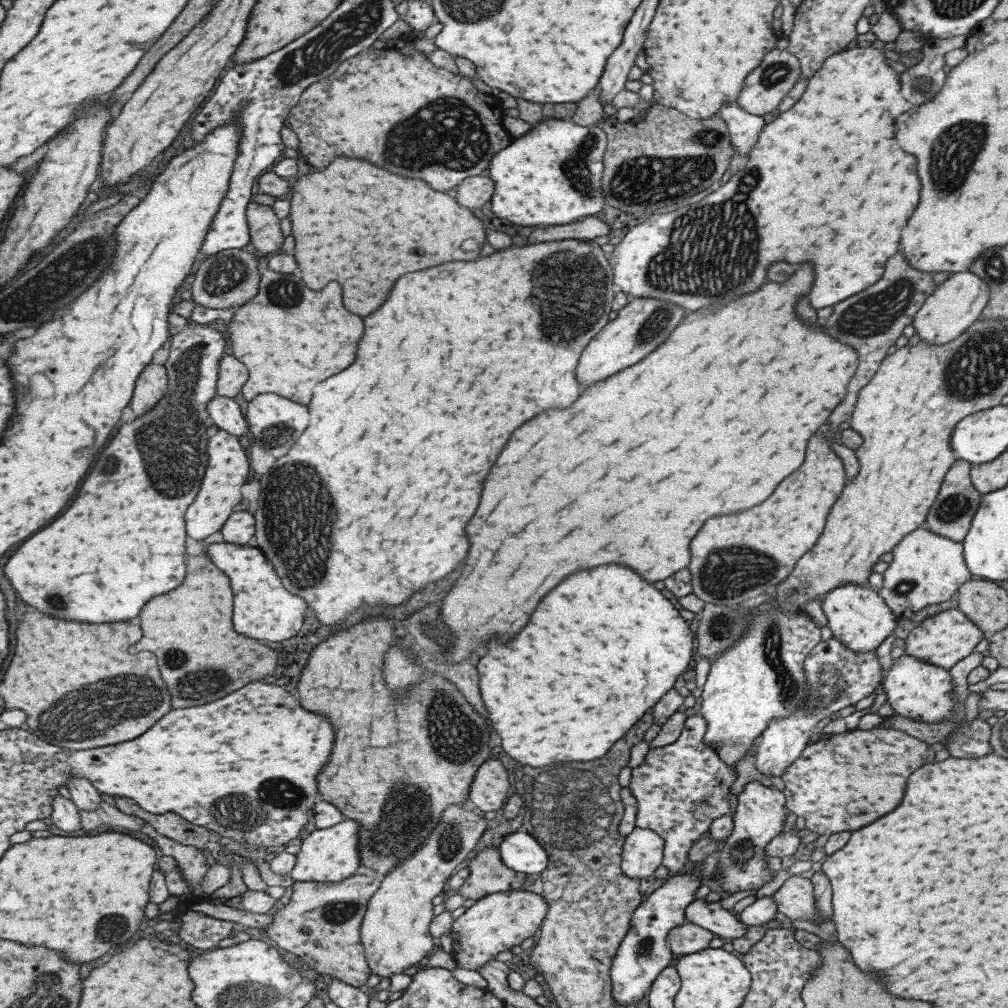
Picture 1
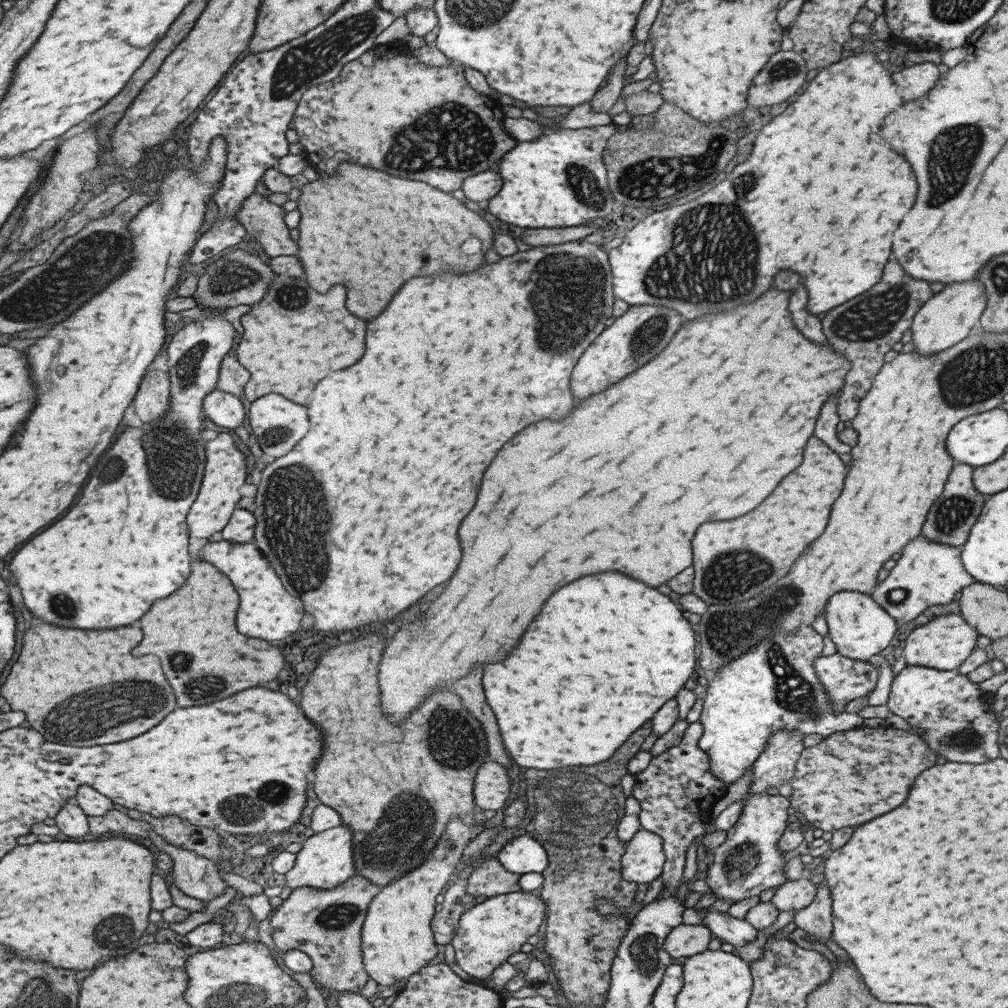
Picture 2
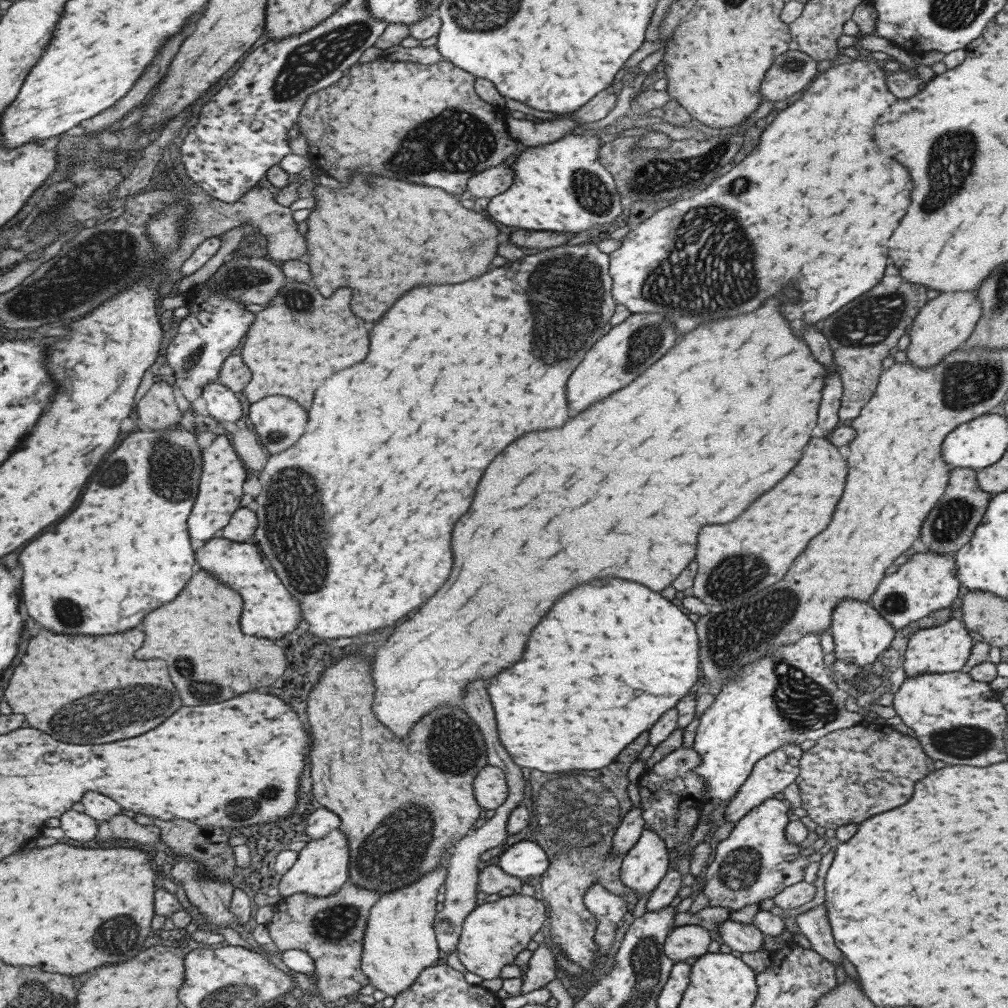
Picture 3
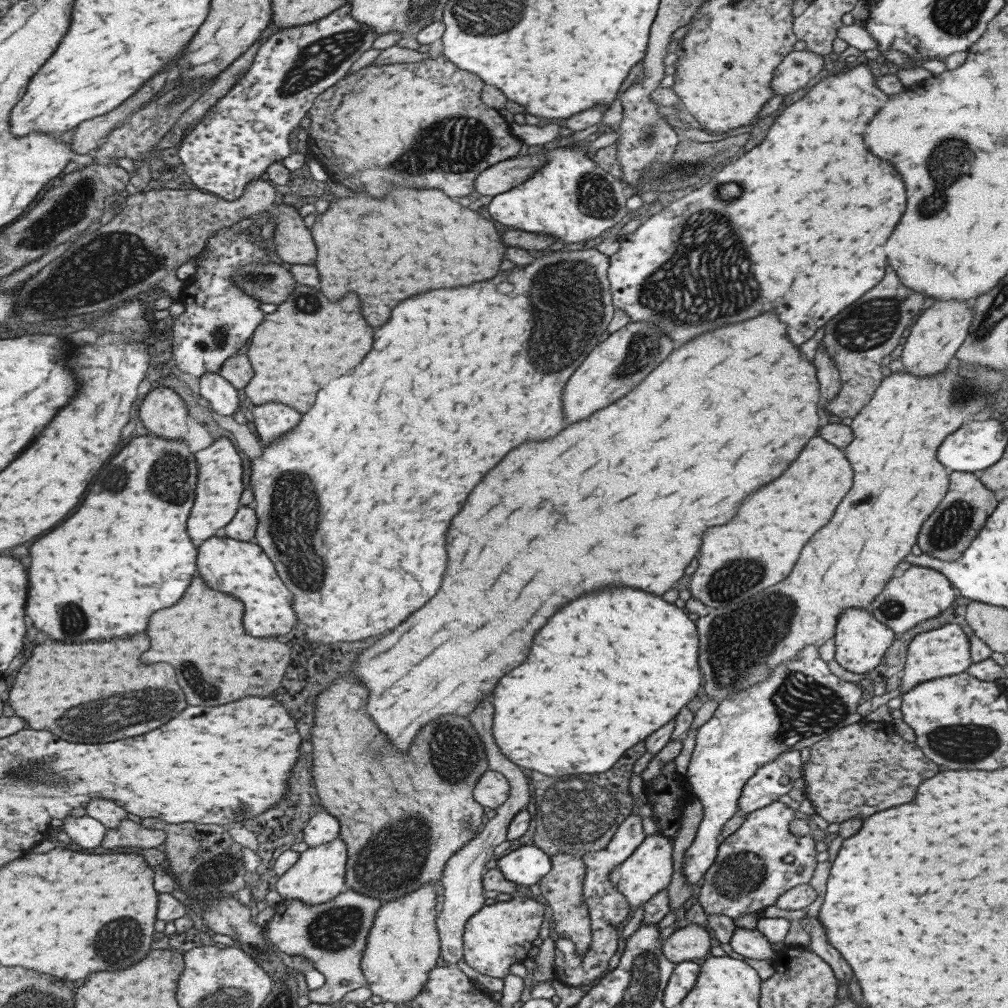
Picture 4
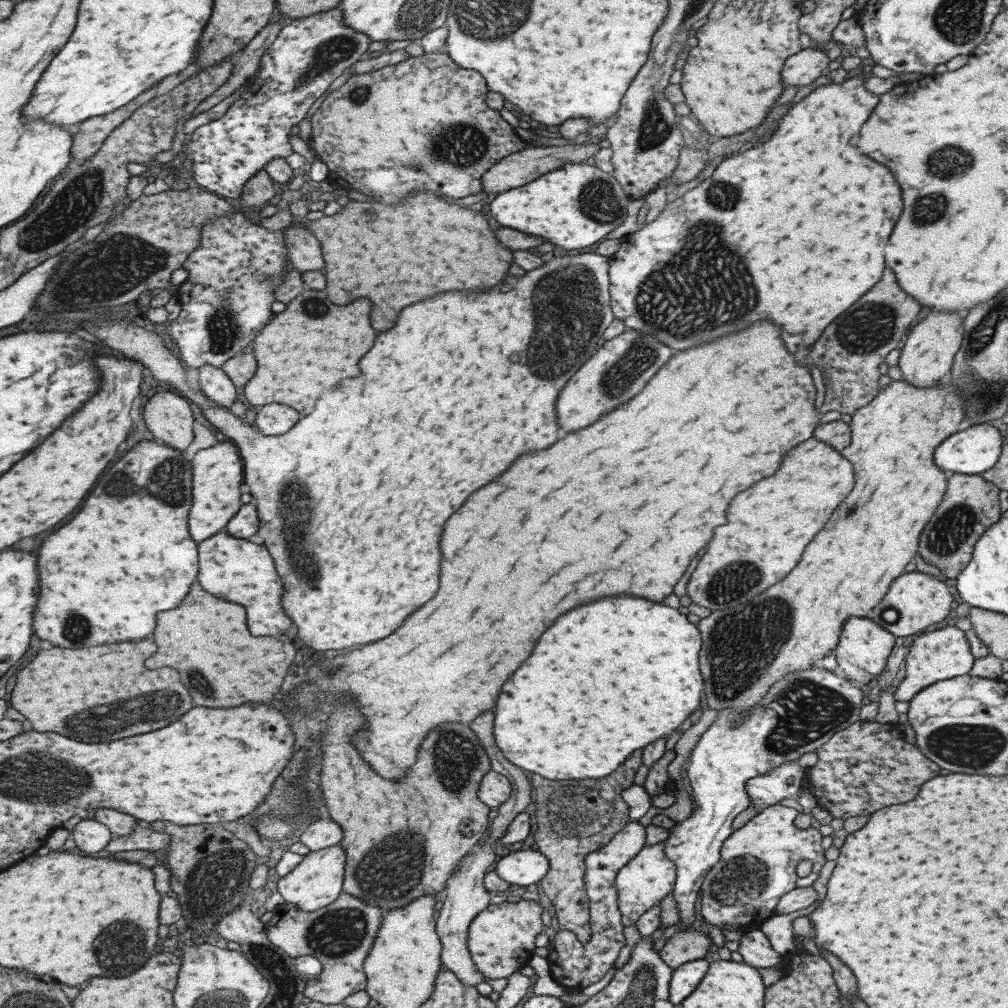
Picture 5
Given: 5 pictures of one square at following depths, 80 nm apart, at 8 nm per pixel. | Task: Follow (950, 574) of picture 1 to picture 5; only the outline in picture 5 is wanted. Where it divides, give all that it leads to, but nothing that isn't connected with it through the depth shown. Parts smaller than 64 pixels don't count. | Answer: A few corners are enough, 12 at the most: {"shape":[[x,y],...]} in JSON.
{"shape":[[919,571],[894,578],[866,614],[895,637],[921,634],[951,592]]}

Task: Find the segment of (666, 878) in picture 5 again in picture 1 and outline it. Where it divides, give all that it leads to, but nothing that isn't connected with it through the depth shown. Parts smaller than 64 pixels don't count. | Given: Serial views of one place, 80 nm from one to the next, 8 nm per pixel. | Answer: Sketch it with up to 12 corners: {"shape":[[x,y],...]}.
{"shape":[[635,827],[624,836],[620,868],[645,878],[662,864],[661,837]]}

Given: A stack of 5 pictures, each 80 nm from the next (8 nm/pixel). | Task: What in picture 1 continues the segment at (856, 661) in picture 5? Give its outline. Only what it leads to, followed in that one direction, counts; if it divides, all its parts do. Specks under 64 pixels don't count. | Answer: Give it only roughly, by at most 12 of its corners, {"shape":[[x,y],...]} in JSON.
{"shape":[[841,583],[820,607],[832,637],[876,649],[898,619],[877,589]]}

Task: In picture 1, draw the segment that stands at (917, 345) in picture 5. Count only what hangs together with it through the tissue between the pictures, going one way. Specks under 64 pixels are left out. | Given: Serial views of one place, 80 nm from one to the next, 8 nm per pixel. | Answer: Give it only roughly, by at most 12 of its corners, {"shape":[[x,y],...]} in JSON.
{"shape":[[949,275],[911,324],[920,341],[953,340],[981,316],[987,284]]}

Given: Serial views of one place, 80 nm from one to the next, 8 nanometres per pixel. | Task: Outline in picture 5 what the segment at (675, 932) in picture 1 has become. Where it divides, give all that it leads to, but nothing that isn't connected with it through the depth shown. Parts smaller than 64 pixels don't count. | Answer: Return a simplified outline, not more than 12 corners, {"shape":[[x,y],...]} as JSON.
{"shape":[[703,931],[674,933],[658,950],[671,970],[702,959],[710,941]]}

